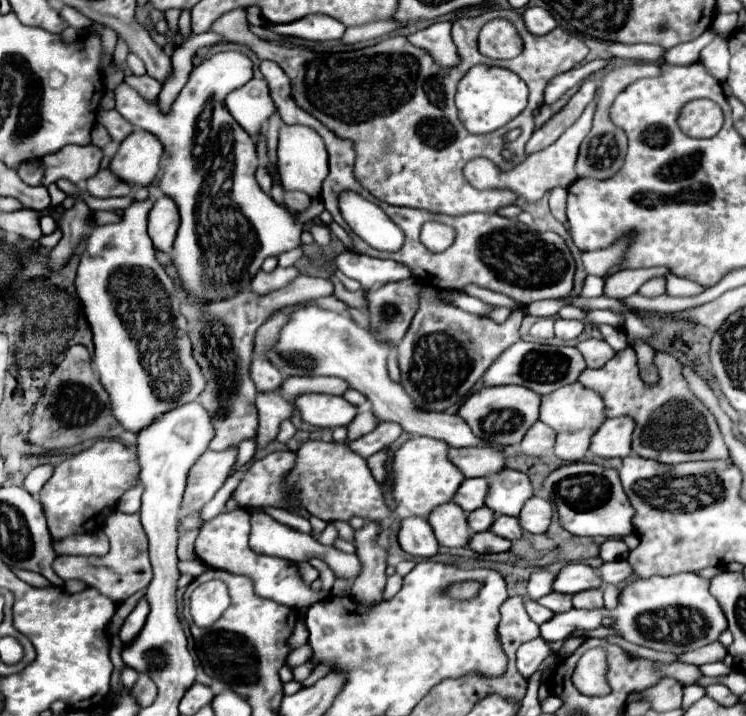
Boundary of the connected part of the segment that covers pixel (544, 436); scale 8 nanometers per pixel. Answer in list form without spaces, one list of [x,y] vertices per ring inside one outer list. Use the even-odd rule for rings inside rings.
[[[536,422],[526,432],[520,444],[520,452],[526,456],[542,458],[554,450],[554,442],[556,442],[556,432],[552,432],[552,428],[548,428],[544,422]]]

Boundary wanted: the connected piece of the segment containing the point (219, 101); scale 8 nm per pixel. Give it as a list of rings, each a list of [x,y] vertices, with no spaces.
[[[218,52],[212,58],[204,60],[200,66],[196,66],[186,82],[186,86],[180,90],[178,98],[172,104],[170,114],[162,114],[156,102],[144,100],[134,88],[128,88],[128,84],[118,84],[116,94],[116,110],[136,128],[142,128],[146,132],[154,132],[154,136],[160,138],[166,150],[166,162],[164,162],[164,174],[158,180],[158,186],[164,194],[168,194],[178,210],[180,210],[180,228],[174,242],[174,268],[180,278],[180,284],[184,290],[192,296],[200,296],[204,300],[220,300],[226,296],[232,296],[244,286],[250,286],[250,280],[260,270],[264,258],[278,256],[286,250],[292,250],[300,246],[300,234],[306,222],[314,220],[322,214],[324,206],[320,198],[314,198],[310,208],[306,212],[298,214],[298,220],[280,204],[276,204],[268,194],[264,194],[254,180],[254,172],[258,168],[258,156],[256,156],[256,144],[232,120],[230,112],[224,106],[224,98],[234,88],[240,88],[252,78],[252,60],[242,52]]]

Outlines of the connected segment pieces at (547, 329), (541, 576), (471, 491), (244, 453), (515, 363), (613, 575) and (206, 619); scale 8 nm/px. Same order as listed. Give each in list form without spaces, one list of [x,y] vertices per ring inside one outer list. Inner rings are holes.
[[[540,318],[530,328],[530,334],[536,338],[554,338],[554,318]]]
[[[538,570],[530,576],[530,582],[528,582],[528,594],[532,600],[538,600],[540,596],[544,594],[550,594],[552,592],[552,580],[556,576],[548,570]]]
[[[468,478],[458,488],[454,502],[460,504],[466,512],[472,512],[484,506],[486,494],[488,494],[488,478]]]
[[[250,438],[250,440],[244,440],[242,444],[240,444],[240,454],[238,454],[238,464],[236,464],[236,468],[234,470],[238,470],[242,464],[246,464],[252,456],[254,456],[254,452],[256,452],[256,442],[254,442],[254,438]]]
[[[516,342],[508,350],[504,350],[498,360],[486,370],[484,384],[520,384],[526,388],[532,388],[538,394],[550,394],[566,384],[572,384],[578,380],[582,370],[586,368],[586,362],[578,348],[572,346],[542,346],[532,342]],[[560,356],[560,366],[558,366]]]
[[[606,562],[600,566],[600,576],[604,584],[620,584],[622,580],[628,580],[632,576],[632,566],[624,562]]]
[[[210,580],[200,584],[190,598],[190,614],[196,622],[196,626],[200,628],[208,628],[212,626],[224,612],[224,608],[228,608],[230,604],[230,596],[228,596],[228,588],[224,586],[224,582],[220,580]]]

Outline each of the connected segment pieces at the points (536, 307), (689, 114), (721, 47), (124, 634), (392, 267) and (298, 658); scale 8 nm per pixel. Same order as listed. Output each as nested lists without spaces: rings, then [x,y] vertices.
[[[547,299],[534,302],[526,307],[526,313],[537,317],[547,317],[557,314],[561,308],[569,303],[567,299]]]
[[[692,100],[682,108],[678,124],[692,138],[710,138],[722,128],[720,108],[712,100]]]
[[[714,38],[700,54],[700,62],[720,82],[726,80],[728,76],[728,60],[730,60],[730,52],[724,38]]]
[[[142,598],[140,602],[138,602],[138,606],[130,612],[130,616],[124,620],[124,624],[122,624],[122,628],[120,628],[120,640],[124,642],[124,644],[130,644],[136,636],[138,636],[138,632],[142,630],[142,626],[144,626],[144,622],[146,622],[146,616],[148,616],[148,602]]]
[[[344,250],[334,258],[336,270],[346,274],[348,278],[354,278],[362,284],[362,288],[378,288],[392,280],[404,280],[410,276],[410,270],[404,264],[398,264],[394,260],[380,260],[364,254],[354,254],[350,250]]]
[[[304,644],[302,648],[298,648],[298,650],[292,650],[292,652],[288,654],[286,666],[290,666],[290,668],[296,668],[296,666],[300,666],[300,664],[308,662],[310,654],[312,654],[312,652],[310,652],[310,646],[308,646],[308,644]]]

